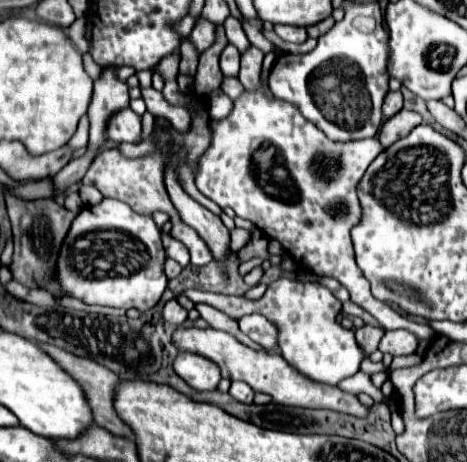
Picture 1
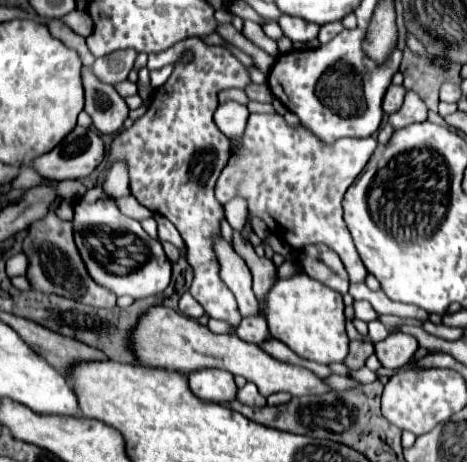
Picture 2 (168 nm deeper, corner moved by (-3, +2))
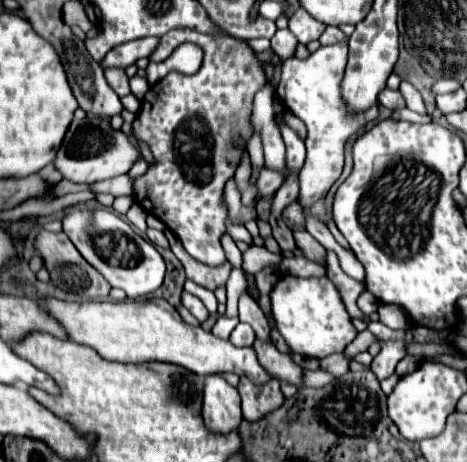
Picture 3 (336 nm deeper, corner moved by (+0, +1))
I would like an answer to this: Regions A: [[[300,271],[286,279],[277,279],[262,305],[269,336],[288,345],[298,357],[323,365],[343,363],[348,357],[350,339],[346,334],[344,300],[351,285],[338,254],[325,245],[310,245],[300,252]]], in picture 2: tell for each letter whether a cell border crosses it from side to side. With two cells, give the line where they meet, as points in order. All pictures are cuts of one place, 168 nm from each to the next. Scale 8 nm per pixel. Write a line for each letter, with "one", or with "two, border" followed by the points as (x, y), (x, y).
A: two, border (300, 271), (323, 282), (342, 295)

